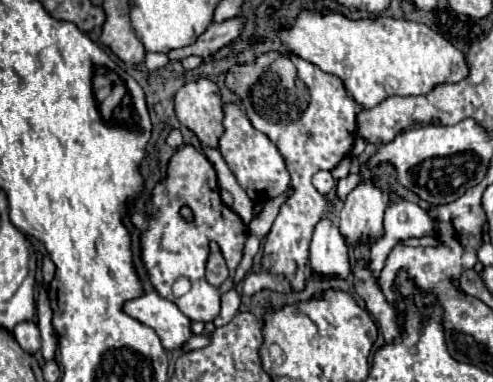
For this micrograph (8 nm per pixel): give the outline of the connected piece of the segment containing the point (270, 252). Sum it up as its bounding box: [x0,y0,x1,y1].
[224,51,360,295]

